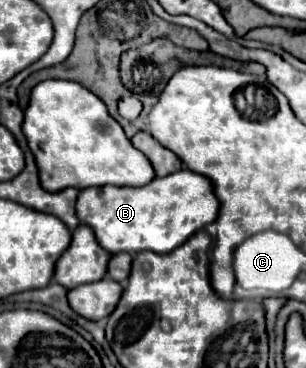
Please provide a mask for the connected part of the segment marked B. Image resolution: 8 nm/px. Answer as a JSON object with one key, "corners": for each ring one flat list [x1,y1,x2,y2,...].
{"corners":[[182,168,164,178,154,178,140,188,100,186,80,192,76,214,82,224,88,224,100,246,112,254,116,252,142,252,152,250,158,254,170,252,186,242,194,232,212,224,218,218,220,202,214,194,212,182,188,168]]}

